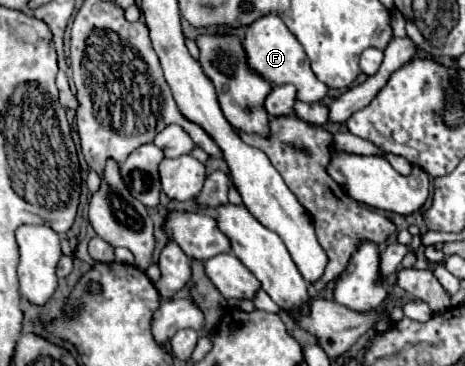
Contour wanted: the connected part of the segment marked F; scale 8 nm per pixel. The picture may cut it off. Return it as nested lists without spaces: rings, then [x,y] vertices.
[[[263,16],[255,20],[243,40],[243,48],[247,54],[247,64],[251,70],[255,70],[259,76],[263,76],[271,84],[293,84],[297,88],[297,100],[301,102],[319,102],[327,94],[327,86],[317,80],[309,66],[309,58],[303,50],[303,46],[297,42],[297,38],[287,30],[285,22],[279,16]]]

